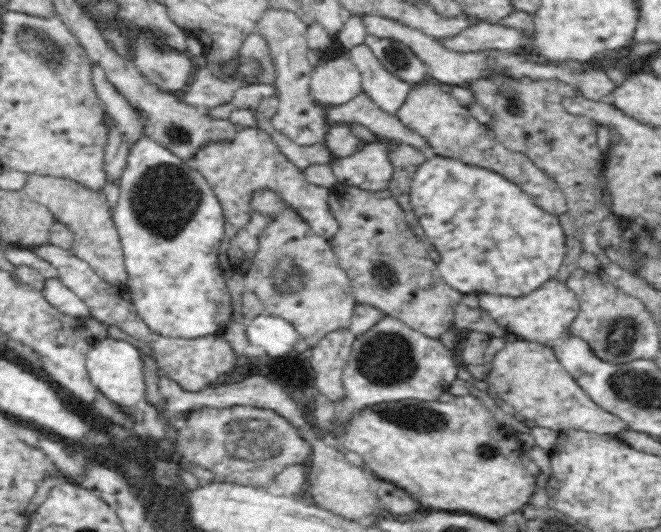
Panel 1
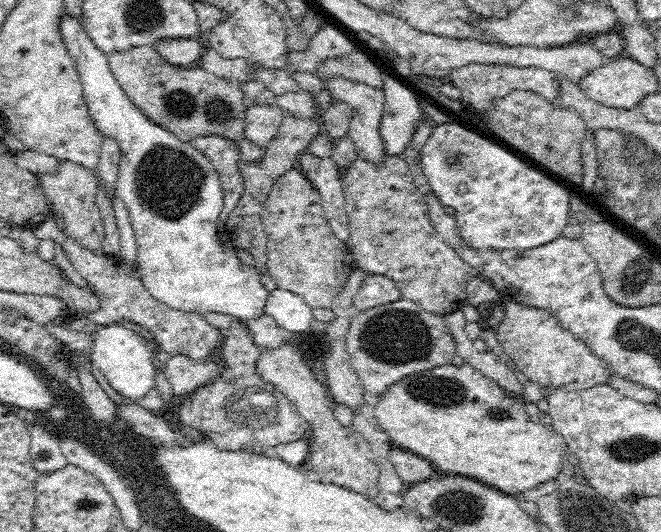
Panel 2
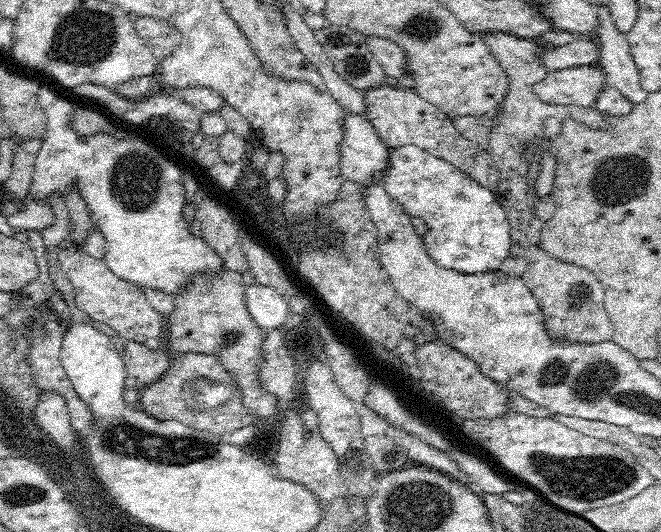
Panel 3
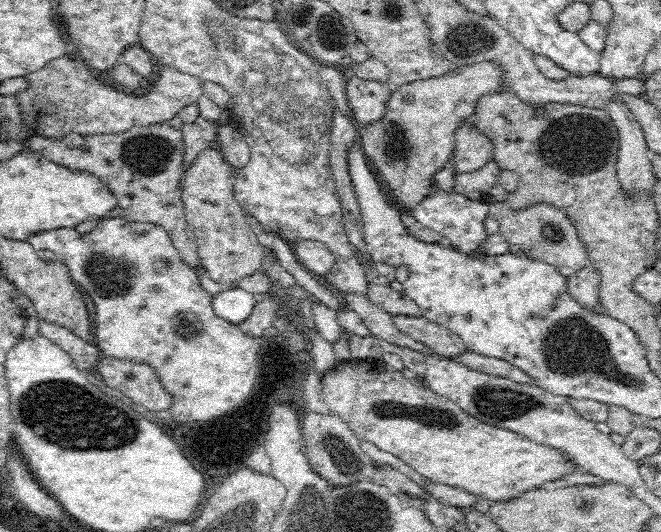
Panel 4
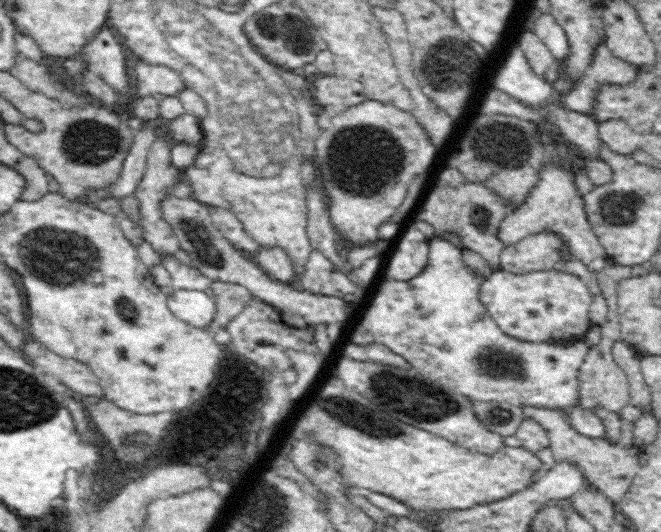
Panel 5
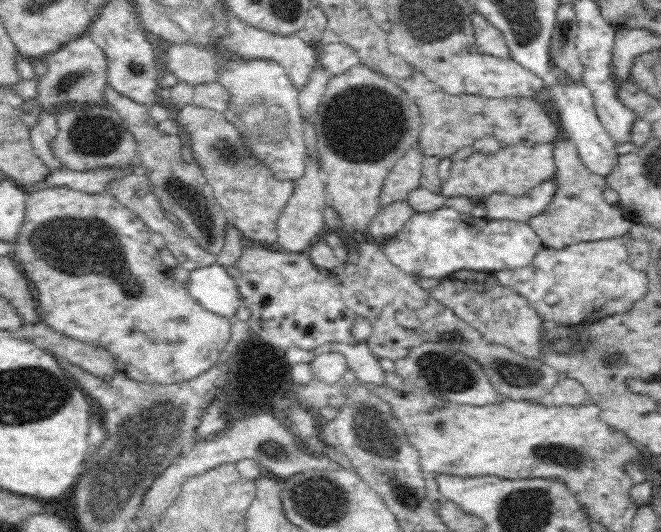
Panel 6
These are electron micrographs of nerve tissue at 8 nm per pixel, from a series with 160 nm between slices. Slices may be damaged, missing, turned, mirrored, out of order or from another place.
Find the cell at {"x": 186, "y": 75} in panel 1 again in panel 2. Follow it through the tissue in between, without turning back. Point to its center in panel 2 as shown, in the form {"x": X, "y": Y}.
{"x": 182, "y": 52}

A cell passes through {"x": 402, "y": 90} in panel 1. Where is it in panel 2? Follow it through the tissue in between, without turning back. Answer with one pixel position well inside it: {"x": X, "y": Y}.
{"x": 401, "y": 112}

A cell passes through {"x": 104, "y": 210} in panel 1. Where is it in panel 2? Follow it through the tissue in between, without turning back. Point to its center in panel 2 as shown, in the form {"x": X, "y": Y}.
{"x": 72, "y": 192}

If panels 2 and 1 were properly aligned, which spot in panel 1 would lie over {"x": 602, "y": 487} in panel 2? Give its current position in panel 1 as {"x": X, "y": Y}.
{"x": 572, "y": 512}

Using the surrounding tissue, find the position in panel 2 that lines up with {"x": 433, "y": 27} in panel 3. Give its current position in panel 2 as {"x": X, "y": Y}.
{"x": 444, "y": 15}

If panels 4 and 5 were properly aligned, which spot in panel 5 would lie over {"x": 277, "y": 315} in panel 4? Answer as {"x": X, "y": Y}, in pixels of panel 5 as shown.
{"x": 247, "y": 332}

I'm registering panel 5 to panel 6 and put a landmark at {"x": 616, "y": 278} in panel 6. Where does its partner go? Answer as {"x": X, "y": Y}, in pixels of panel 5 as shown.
{"x": 561, "y": 303}

